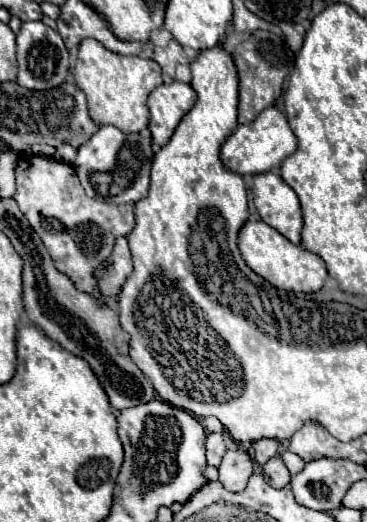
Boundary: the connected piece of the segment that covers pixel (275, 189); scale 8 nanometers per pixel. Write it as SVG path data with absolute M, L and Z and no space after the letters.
M275 172L253 176L253 204L265 224L281 232L293 244L301 242L303 216L293 188Z

